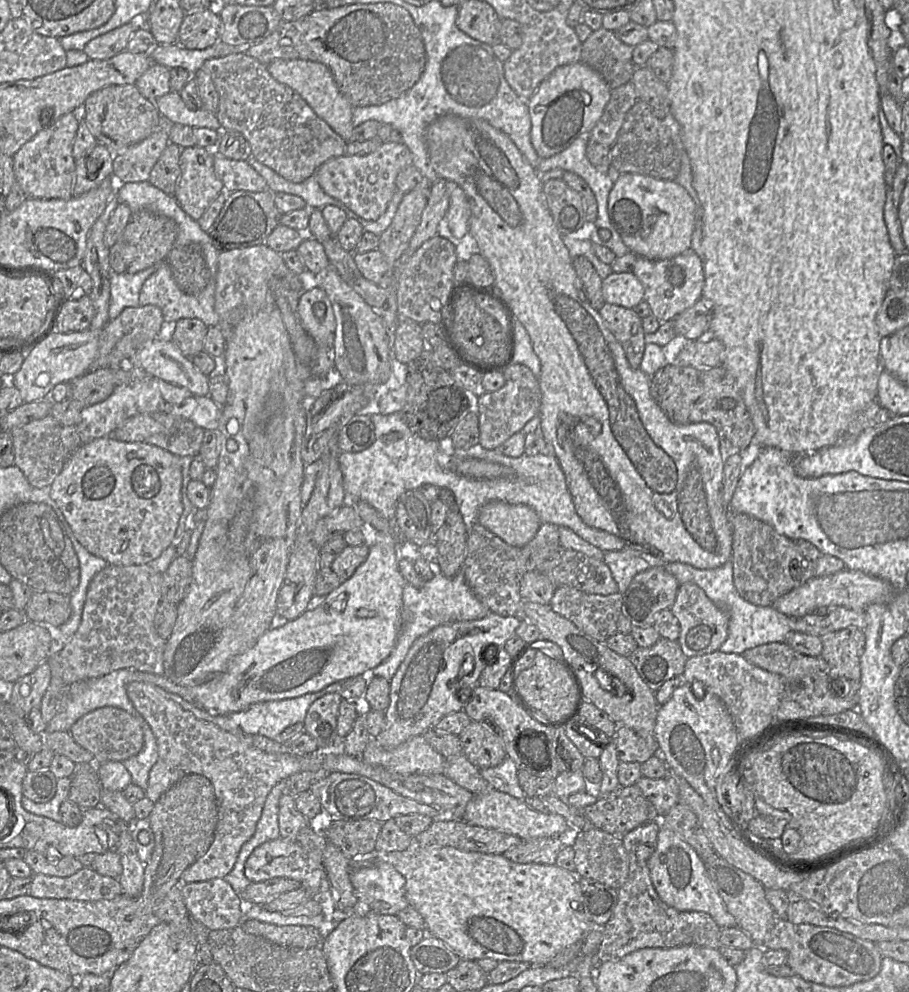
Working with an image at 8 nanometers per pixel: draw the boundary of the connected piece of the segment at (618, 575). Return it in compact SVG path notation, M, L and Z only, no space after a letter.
M627 547L620 551L605 551L603 561L610 568L619 593L625 592L638 573L651 566L665 565L657 557Z

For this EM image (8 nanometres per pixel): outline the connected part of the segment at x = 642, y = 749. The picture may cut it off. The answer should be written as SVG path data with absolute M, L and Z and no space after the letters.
M618 726L614 739L620 762L643 763L659 753L654 735L642 737L626 726Z

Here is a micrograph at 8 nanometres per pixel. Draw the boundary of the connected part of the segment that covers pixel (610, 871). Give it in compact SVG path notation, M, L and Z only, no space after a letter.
M598 828L573 836L576 872L611 888L619 889L628 878L629 858L622 837Z

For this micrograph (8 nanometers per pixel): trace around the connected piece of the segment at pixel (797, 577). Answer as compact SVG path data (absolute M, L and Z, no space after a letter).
M745 513L731 514L730 522L733 581L746 601L757 606L772 606L779 597L816 577L814 562L800 553L793 540L779 534L768 523Z

